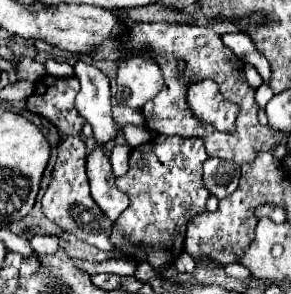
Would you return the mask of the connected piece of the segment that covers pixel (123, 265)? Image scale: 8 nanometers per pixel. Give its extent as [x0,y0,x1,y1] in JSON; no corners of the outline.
[73,258,137,276]

